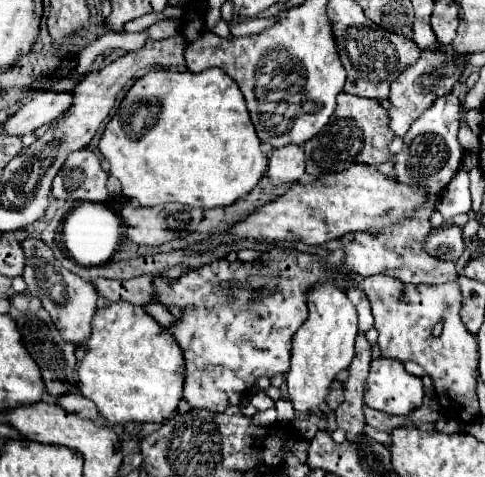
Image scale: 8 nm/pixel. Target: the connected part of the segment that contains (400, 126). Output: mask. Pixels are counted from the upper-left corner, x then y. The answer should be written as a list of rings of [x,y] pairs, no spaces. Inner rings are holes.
[[[447,48],[443,50],[443,54],[435,54],[431,50],[423,50],[421,58],[417,60],[417,64],[409,66],[407,70],[403,70],[403,74],[399,74],[399,78],[391,84],[391,130],[395,132],[395,136],[403,136],[409,126],[421,116],[421,112],[425,108],[429,108],[435,98],[447,94],[453,90],[453,86],[457,84],[461,72],[463,72],[463,64],[457,62],[457,54],[451,54]]]

